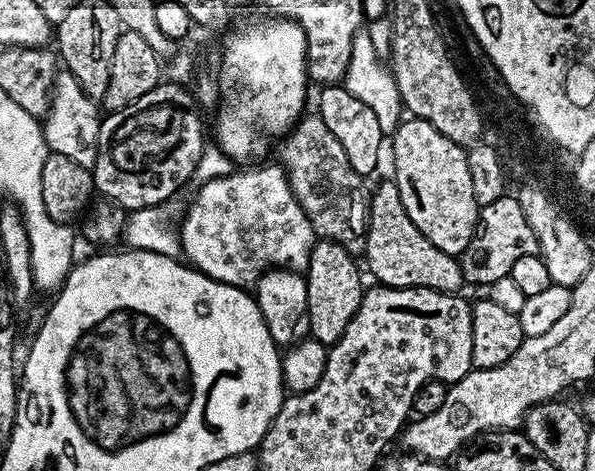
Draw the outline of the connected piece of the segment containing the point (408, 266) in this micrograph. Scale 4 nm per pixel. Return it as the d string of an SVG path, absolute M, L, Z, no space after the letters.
M393 181L383 183L379 188L372 190L369 195L369 206L367 208L367 250L365 252L365 260L367 259L367 267L371 270L371 275L375 278L376 284L385 287L424 287L425 289L433 289L434 291L446 291L455 293L460 290L459 286L464 286L463 269L460 260L454 255L445 253L441 249L437 249L437 245L433 245L423 236L421 229L417 229L417 225L413 225L413 221L409 221L409 213L405 213L405 205L401 205L401 193L397 189L397 185Z

